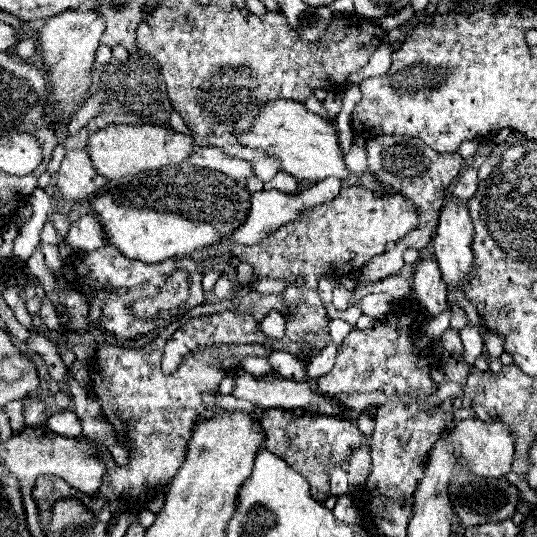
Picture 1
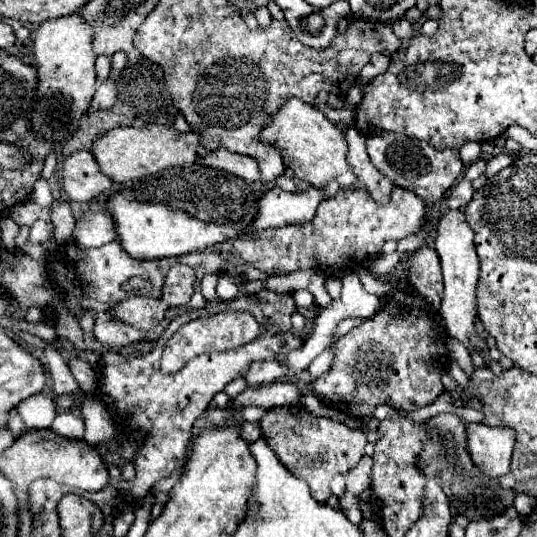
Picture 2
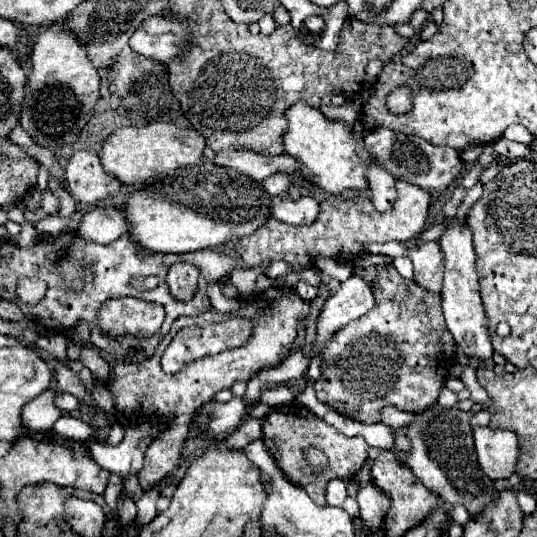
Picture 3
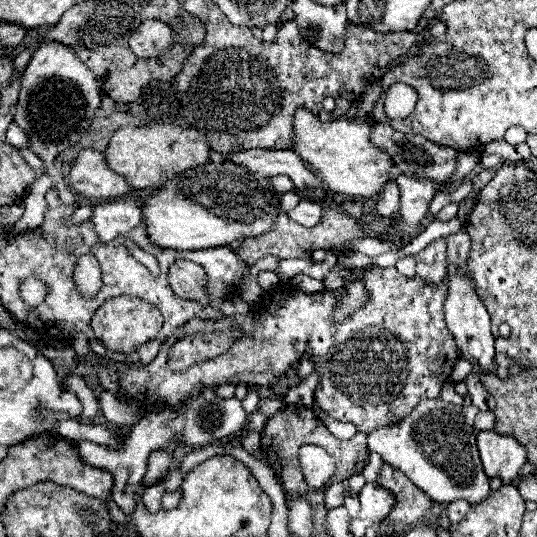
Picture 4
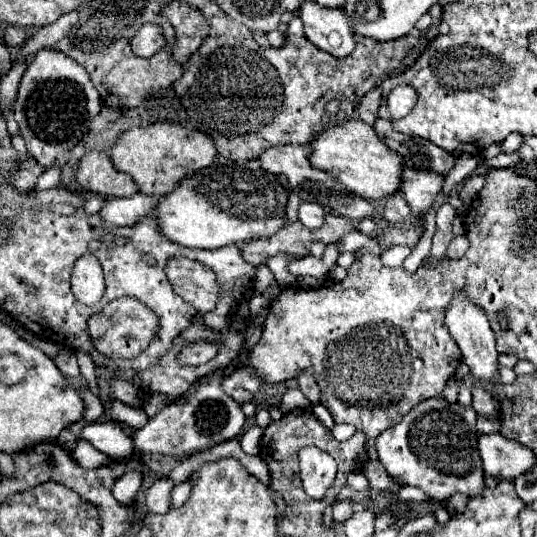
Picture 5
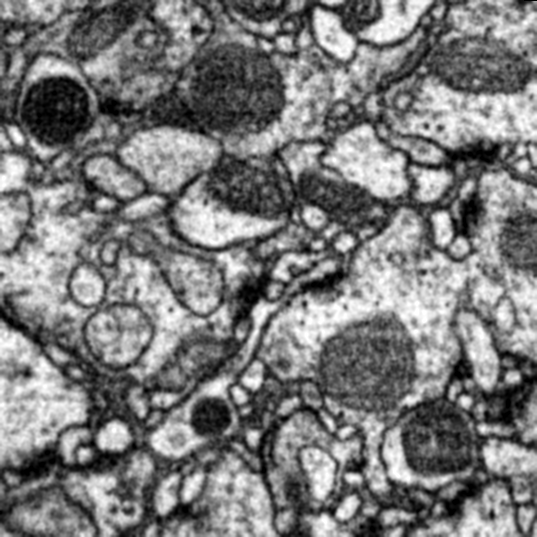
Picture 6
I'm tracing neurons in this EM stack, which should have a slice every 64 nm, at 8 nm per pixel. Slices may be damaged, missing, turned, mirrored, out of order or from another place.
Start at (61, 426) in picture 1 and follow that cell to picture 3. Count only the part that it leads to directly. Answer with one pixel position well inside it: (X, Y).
(70, 428)

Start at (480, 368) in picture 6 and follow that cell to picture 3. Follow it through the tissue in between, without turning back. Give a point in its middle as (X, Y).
(465, 316)

